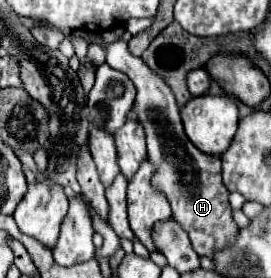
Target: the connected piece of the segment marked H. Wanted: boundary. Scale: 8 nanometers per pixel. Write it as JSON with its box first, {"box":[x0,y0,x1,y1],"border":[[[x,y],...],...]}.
{"box":[107,41,237,257],"border":[[[115,41],[107,45],[107,61],[111,69],[123,71],[137,87],[137,99],[133,111],[147,133],[147,155],[153,165],[157,165],[157,177],[153,185],[161,189],[171,203],[173,219],[183,225],[189,233],[191,245],[199,255],[213,257],[213,251],[231,245],[237,235],[237,223],[231,217],[229,193],[221,181],[221,161],[215,155],[199,151],[185,135],[183,123],[179,117],[179,105],[169,93],[169,87],[157,73],[153,73],[141,57],[135,57],[127,49],[127,41]]]}

